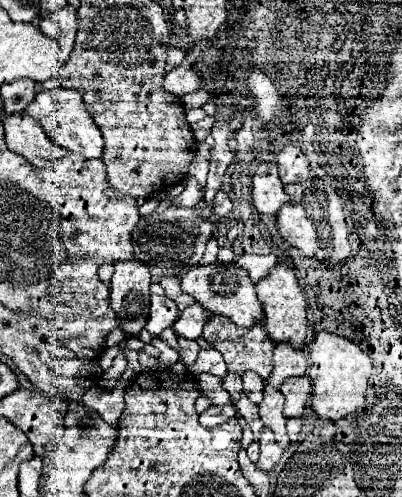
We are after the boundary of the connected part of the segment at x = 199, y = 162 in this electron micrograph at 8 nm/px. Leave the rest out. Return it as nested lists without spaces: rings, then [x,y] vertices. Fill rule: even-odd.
[[[196,156],[192,160],[192,164],[190,164],[190,176],[194,176],[200,184],[204,184],[206,182],[206,176],[208,176],[208,166],[210,166],[210,162],[206,158]]]

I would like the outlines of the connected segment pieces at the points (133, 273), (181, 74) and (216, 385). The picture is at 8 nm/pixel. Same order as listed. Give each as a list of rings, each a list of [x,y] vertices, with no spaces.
[[[134,252],[132,260],[120,261],[114,264],[114,274],[112,274],[112,286],[110,286],[110,308],[114,310],[116,318],[120,320],[120,328],[124,330],[124,334],[126,334],[126,336],[138,336],[138,332],[140,332],[140,330],[144,328],[144,324],[146,324],[146,320],[148,320],[148,304],[150,304],[150,272],[148,272],[148,268],[146,267],[148,267],[148,264],[142,264],[140,260],[136,260],[136,258],[134,258]]]
[[[180,66],[180,68],[174,68],[172,72],[168,72],[164,76],[164,88],[170,94],[174,94],[174,96],[180,98],[180,96],[184,96],[188,92],[198,90],[200,88],[200,82],[198,82],[198,76],[196,76],[194,70]]]
[[[198,374],[198,384],[200,384],[200,392],[212,402],[212,404],[218,404],[218,406],[224,406],[224,404],[230,404],[230,394],[224,390],[222,382],[212,376],[212,374]]]

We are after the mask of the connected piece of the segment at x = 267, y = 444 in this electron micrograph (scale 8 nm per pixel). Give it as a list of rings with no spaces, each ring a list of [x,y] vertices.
[[[264,428],[264,432],[260,434],[260,458],[256,462],[256,468],[262,472],[270,472],[278,464],[282,452],[284,448],[278,446],[274,434],[268,428]]]

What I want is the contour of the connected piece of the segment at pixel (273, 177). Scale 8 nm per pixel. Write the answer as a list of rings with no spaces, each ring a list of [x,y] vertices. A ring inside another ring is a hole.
[[[262,162],[252,180],[252,202],[260,214],[276,214],[288,202],[288,194],[278,178],[276,162]]]

